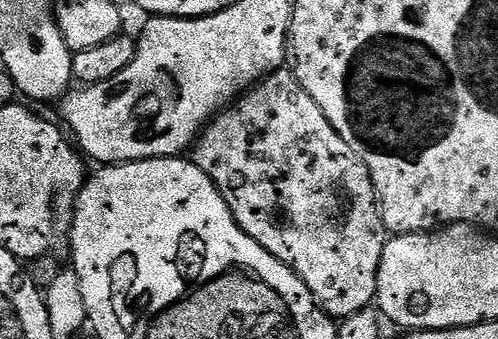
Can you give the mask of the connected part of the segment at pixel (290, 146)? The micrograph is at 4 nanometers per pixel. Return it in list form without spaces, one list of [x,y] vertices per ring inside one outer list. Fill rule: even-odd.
[[[288,69],[273,71],[270,75],[265,76],[260,83],[248,88],[240,98],[209,120],[205,130],[200,132],[192,151],[192,162],[196,163],[199,169],[203,169],[203,173],[207,173],[209,180],[221,191],[221,196],[227,201],[237,224],[255,242],[263,245],[263,249],[267,249],[267,253],[271,253],[279,261],[283,261],[283,265],[290,267],[311,289],[311,293],[317,298],[317,304],[334,321],[351,317],[376,300],[377,274],[379,273],[379,265],[383,261],[387,232],[381,216],[381,204],[377,201],[375,185],[371,181],[371,173],[367,169],[363,157],[359,157],[359,153],[355,153],[355,149],[351,149],[351,145],[347,145],[347,141],[343,141],[343,137],[339,137],[335,125],[331,125],[331,121],[327,121],[323,109],[319,109],[319,105],[315,105],[315,97],[311,97],[311,93],[307,93],[307,89],[303,89],[303,85],[299,85],[299,81],[292,71]]]

